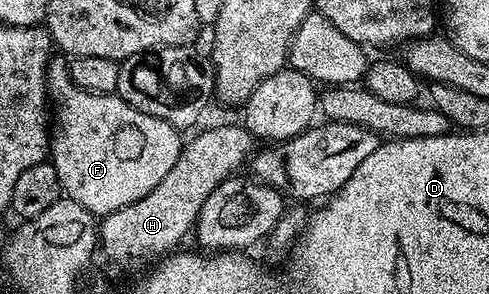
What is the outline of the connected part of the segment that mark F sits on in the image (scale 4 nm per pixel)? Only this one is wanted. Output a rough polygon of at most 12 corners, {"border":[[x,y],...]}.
{"border":[[51,59],[48,156],[101,218],[156,190],[179,129]]}

